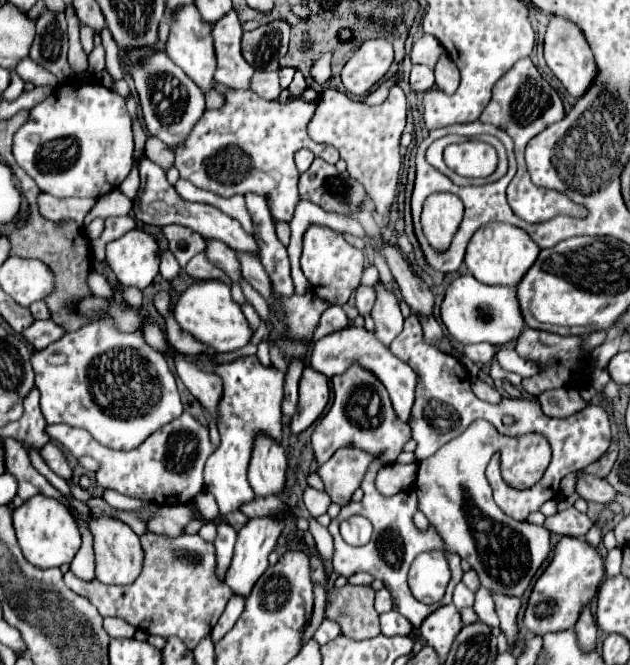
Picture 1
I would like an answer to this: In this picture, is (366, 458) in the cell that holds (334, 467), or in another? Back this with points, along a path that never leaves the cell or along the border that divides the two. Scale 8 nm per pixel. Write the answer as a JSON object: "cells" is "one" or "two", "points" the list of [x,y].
{"cells":"one","points":[[350,465]]}

